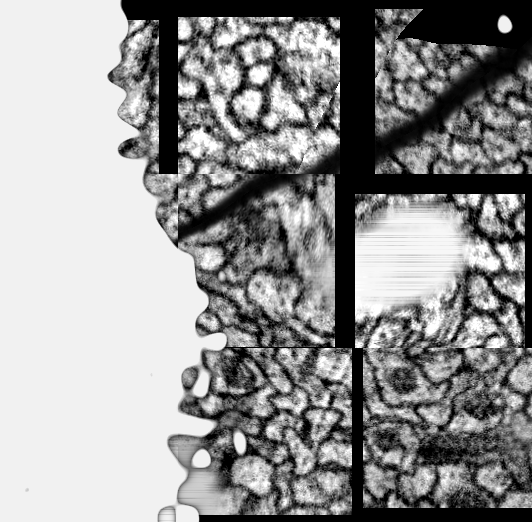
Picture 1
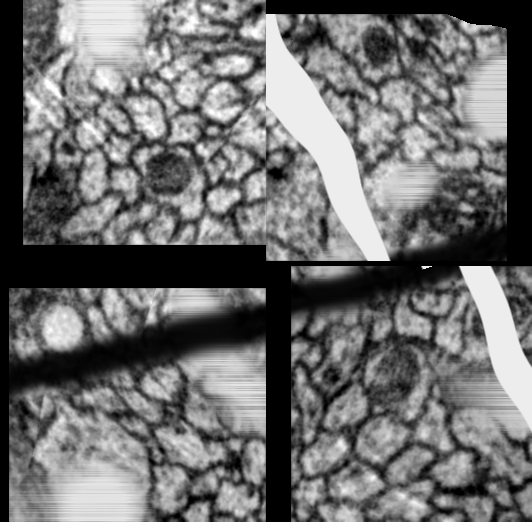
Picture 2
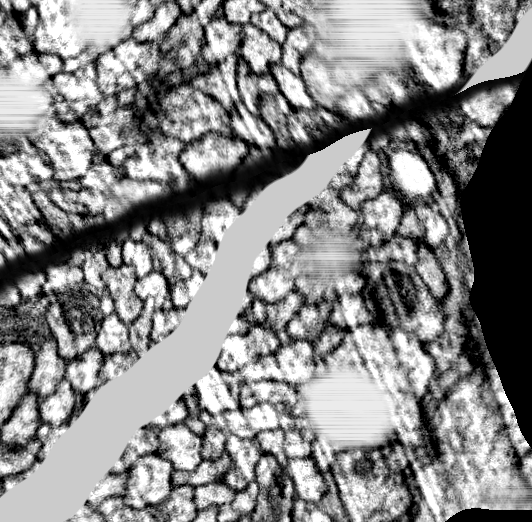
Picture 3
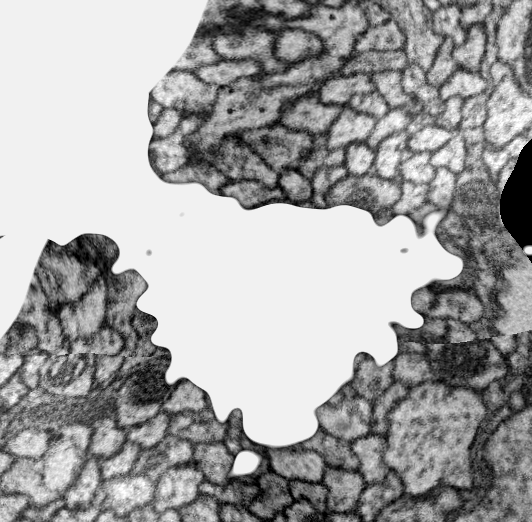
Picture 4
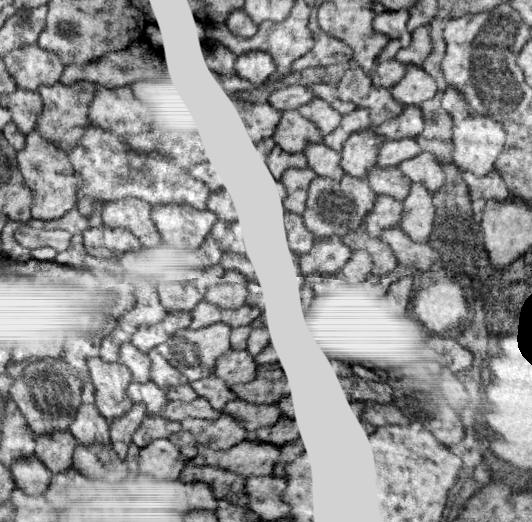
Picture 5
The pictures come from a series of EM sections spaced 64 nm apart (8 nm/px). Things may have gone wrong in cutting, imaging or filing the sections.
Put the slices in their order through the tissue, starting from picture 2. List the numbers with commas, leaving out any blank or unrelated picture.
2, 5, 3, 4, 1

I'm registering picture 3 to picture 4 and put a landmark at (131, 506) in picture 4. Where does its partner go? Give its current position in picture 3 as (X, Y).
(104, 499)

